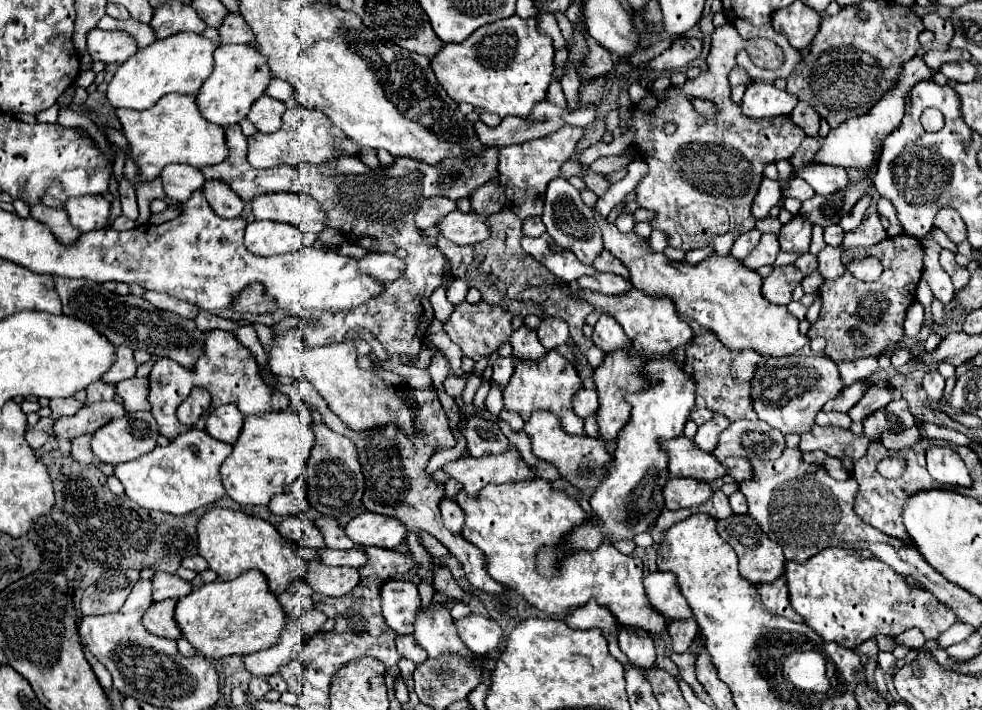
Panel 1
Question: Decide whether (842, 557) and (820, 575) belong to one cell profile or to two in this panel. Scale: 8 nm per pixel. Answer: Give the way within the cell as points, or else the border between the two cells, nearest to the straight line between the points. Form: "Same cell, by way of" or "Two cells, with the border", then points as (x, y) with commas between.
Same cell, by way of (833, 570)

